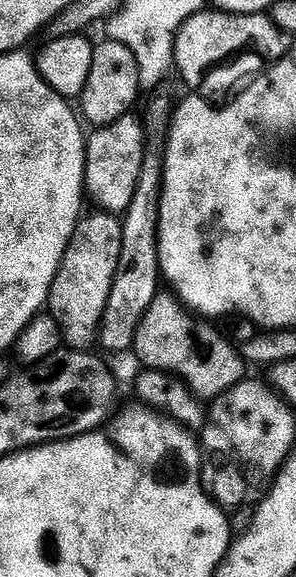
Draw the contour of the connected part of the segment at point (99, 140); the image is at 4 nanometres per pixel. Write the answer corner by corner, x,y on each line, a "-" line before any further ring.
134,114
123,115
104,127
95,127
86,136
87,164
85,165
85,191
96,203
98,210
110,213
115,217
122,216
133,201
133,193
137,189
137,181
143,164
143,128

